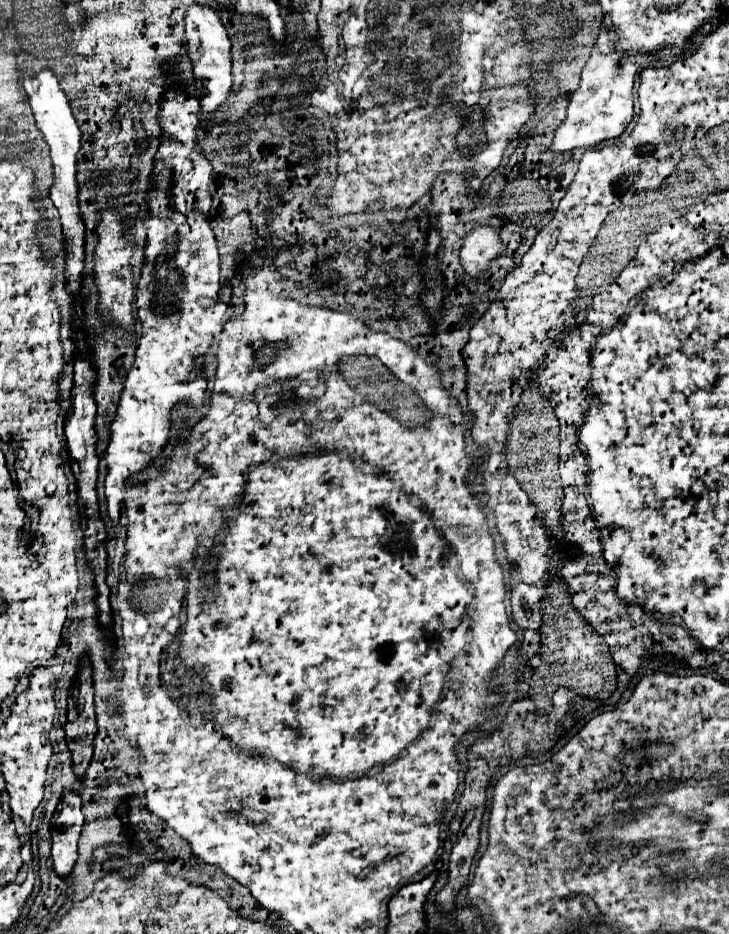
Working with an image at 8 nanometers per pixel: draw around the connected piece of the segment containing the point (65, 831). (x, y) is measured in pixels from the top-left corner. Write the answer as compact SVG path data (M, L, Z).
M65 789L51 819L53 869L61 877L67 877L77 861L77 841L83 827L81 805L81 797L73 789Z

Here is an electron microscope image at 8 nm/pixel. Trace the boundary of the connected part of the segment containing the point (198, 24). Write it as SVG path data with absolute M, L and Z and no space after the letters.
M191 5L185 15L185 27L187 27L185 35L189 39L189 43L187 43L189 57L195 65L193 71L197 77L197 89L203 91L201 107L203 107L203 113L213 113L221 103L225 103L225 99L229 97L229 91L231 91L231 83L233 83L231 53L229 53L231 43L229 43L229 37L221 23L219 13L209 5Z

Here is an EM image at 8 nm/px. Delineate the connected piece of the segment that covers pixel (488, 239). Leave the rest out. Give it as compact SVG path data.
M475 227L461 247L461 263L467 275L475 277L491 267L491 263L503 255L505 245L499 239L497 229L493 227Z

